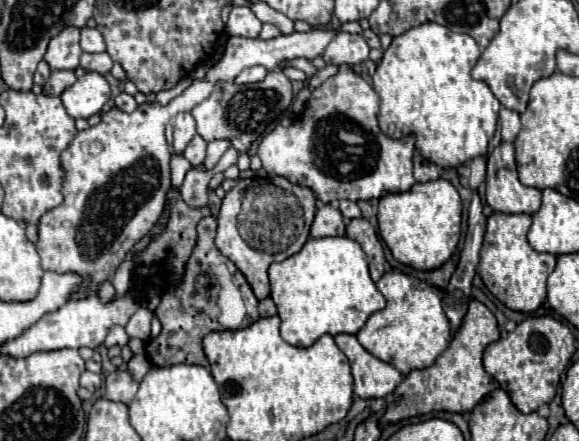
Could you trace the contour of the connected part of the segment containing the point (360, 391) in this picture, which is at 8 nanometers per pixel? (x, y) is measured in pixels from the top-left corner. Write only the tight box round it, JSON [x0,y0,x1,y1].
[336,335,402,399]

